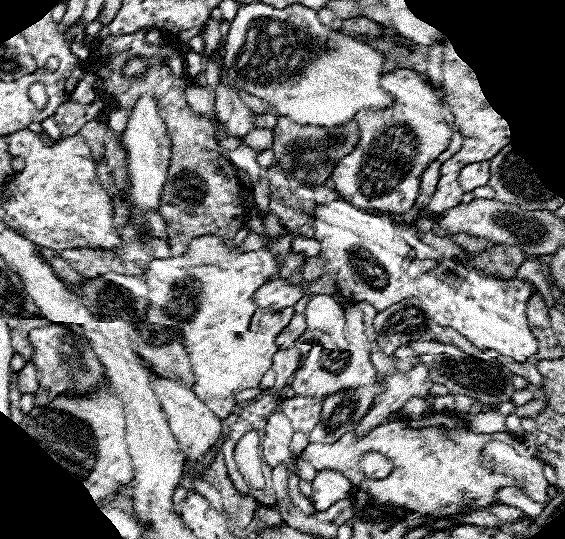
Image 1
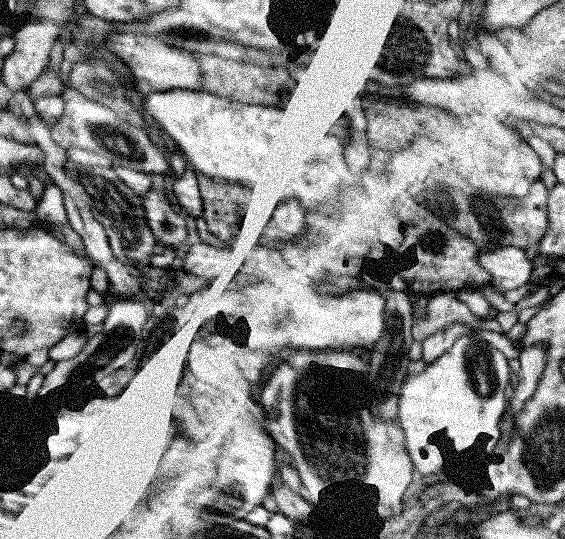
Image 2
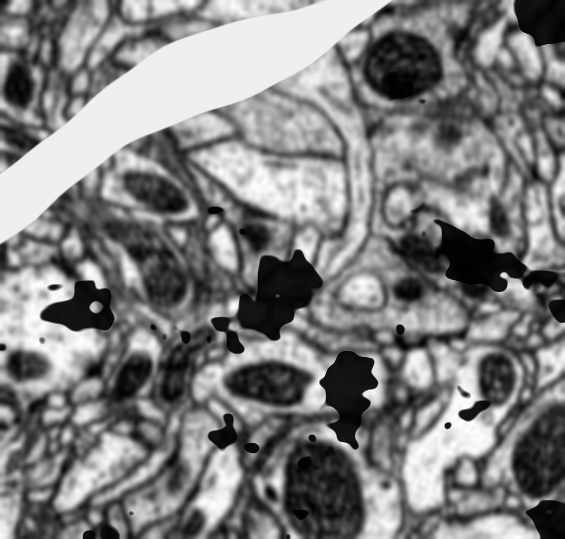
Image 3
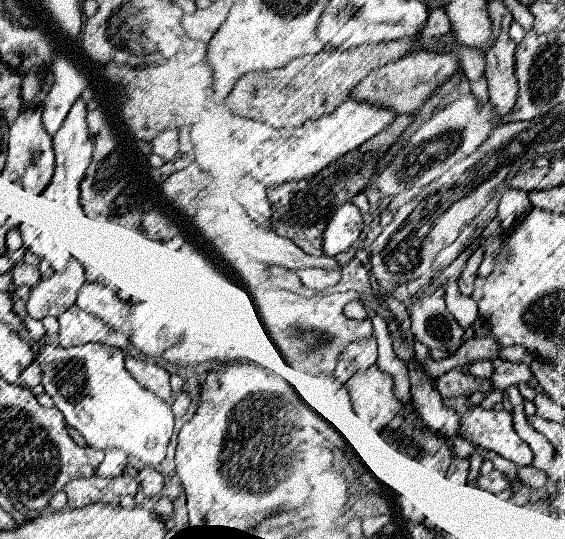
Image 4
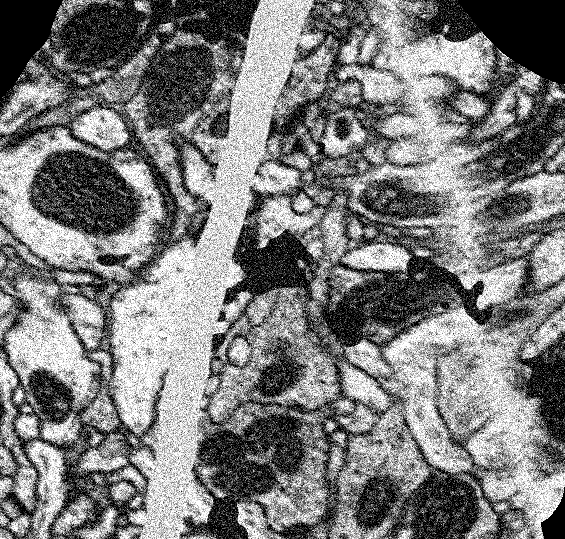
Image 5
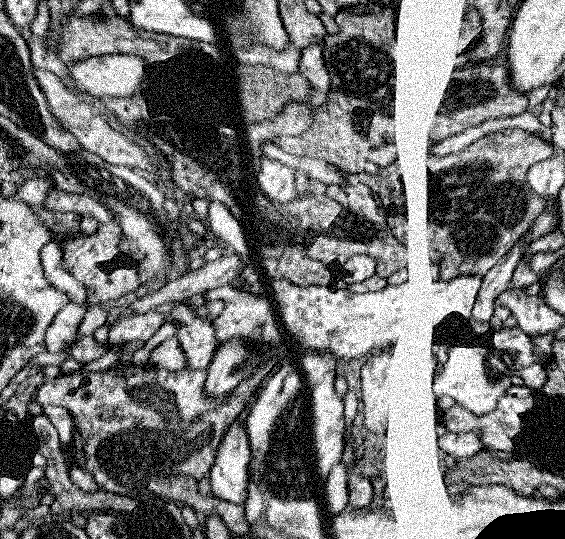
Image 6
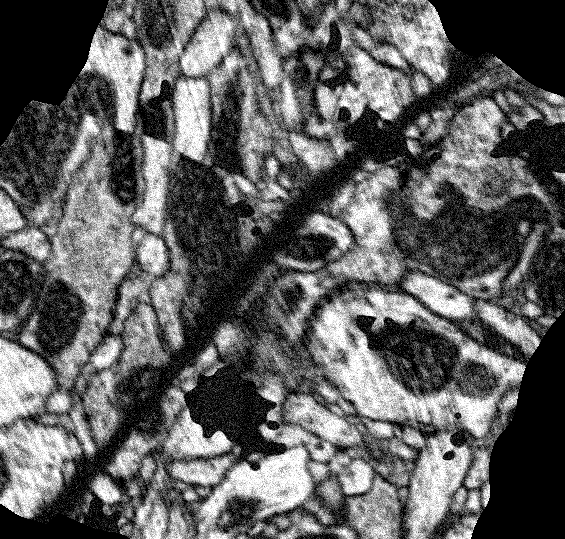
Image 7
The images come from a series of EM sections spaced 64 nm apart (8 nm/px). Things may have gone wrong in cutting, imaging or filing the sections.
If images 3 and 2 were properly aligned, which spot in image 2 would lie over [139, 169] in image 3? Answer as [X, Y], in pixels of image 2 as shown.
[87, 111]

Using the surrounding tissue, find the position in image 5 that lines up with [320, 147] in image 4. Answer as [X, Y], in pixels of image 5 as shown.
[452, 321]

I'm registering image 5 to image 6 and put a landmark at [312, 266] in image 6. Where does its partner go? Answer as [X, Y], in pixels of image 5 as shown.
[264, 316]

